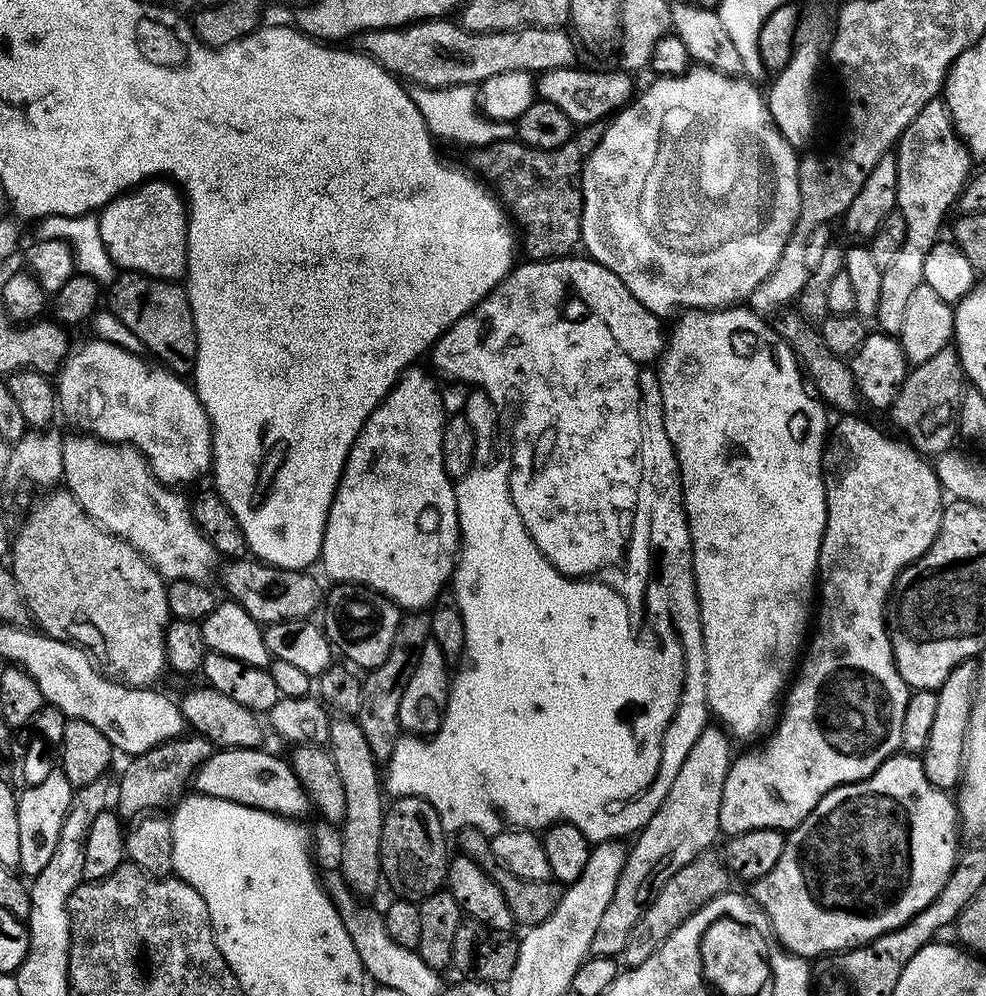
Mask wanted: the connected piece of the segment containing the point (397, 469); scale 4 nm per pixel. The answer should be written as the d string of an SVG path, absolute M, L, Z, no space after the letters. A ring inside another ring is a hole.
M410 366L402 372L395 386L388 391L388 397L372 411L370 418L364 423L363 430L358 434L354 446L348 451L348 457L328 511L319 563L324 564L324 572L329 576L329 581L358 584L371 588L373 592L380 592L386 599L392 600L402 610L424 610L420 608L428 610L441 599L440 591L443 590L444 583L447 580L449 583L453 579L460 550L460 523L456 509L456 490L454 482L446 474L446 466L442 462L442 430L445 419L444 400L440 397L435 382L420 369L420 366Z

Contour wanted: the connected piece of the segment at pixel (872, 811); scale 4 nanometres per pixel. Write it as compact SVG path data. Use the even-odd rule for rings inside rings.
M897 754L891 756L874 774L870 774L865 780L859 780L853 784L843 784L834 790L830 790L814 806L814 810L804 819L802 824L796 825L787 833L782 858L778 858L778 866L770 870L761 880L751 885L750 895L759 904L760 909L768 915L772 923L772 929L776 932L776 939L780 941L780 947L788 949L795 956L805 958L819 958L834 952L847 952L850 948L871 945L872 941L882 934L898 930L906 922L910 922L934 898L938 898L938 890L946 886L953 868L956 866L956 857L962 848L962 840L958 835L957 801L949 795L945 789L934 786L930 778L926 778L924 761L916 754Z

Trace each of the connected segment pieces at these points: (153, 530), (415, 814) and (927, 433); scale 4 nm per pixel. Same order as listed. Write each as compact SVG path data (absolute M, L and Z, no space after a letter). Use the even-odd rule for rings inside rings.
M88 434L77 436L80 436L77 440L70 440L70 438L64 440L62 480L67 491L71 492L75 500L80 503L82 510L86 510L88 517L99 524L104 531L138 549L148 559L154 571L164 577L165 581L207 581L207 576L212 572L212 563L218 560L218 553L212 547L212 543L204 538L200 527L193 520L189 501L184 501L176 493L179 491L175 487L160 483L157 476L153 476L147 458L131 444L101 442Z
M398 796L387 805L384 813L384 825L381 834L380 871L386 884L396 891L397 897L417 902L432 892L439 892L445 887L448 875L449 857L444 857L445 829L440 827L440 815L430 801L420 796Z
M952 346L938 350L938 354L934 354L934 358L926 358L926 362L915 365L909 371L908 377L905 378L894 398L890 415L892 415L893 422L900 427L899 435L911 444L921 456L935 458L944 452L953 451L955 444L952 443L958 440L958 413L960 398L966 391L965 380L964 367L960 365L960 356Z

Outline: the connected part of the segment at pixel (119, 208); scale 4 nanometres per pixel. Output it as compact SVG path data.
M164 178L139 184L105 204L99 209L98 217L102 242L117 269L173 282L185 275L188 266L188 209L177 185Z

